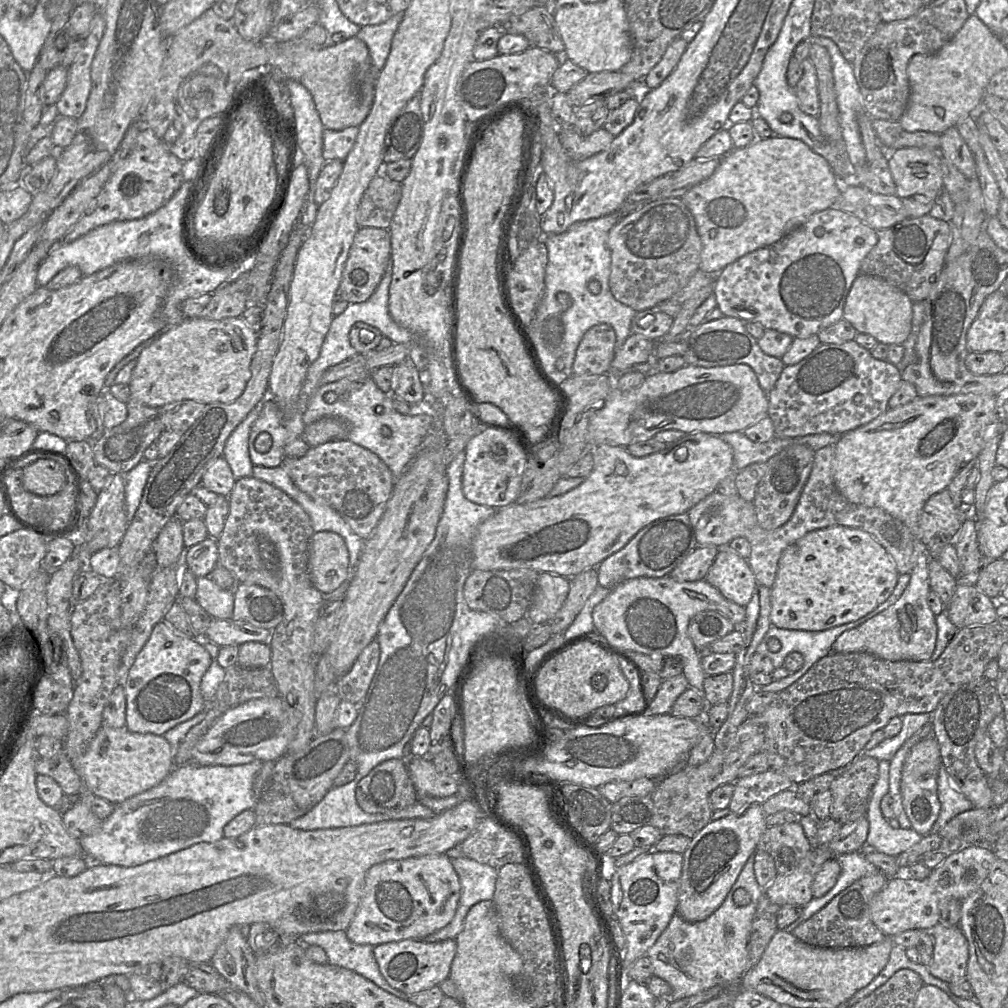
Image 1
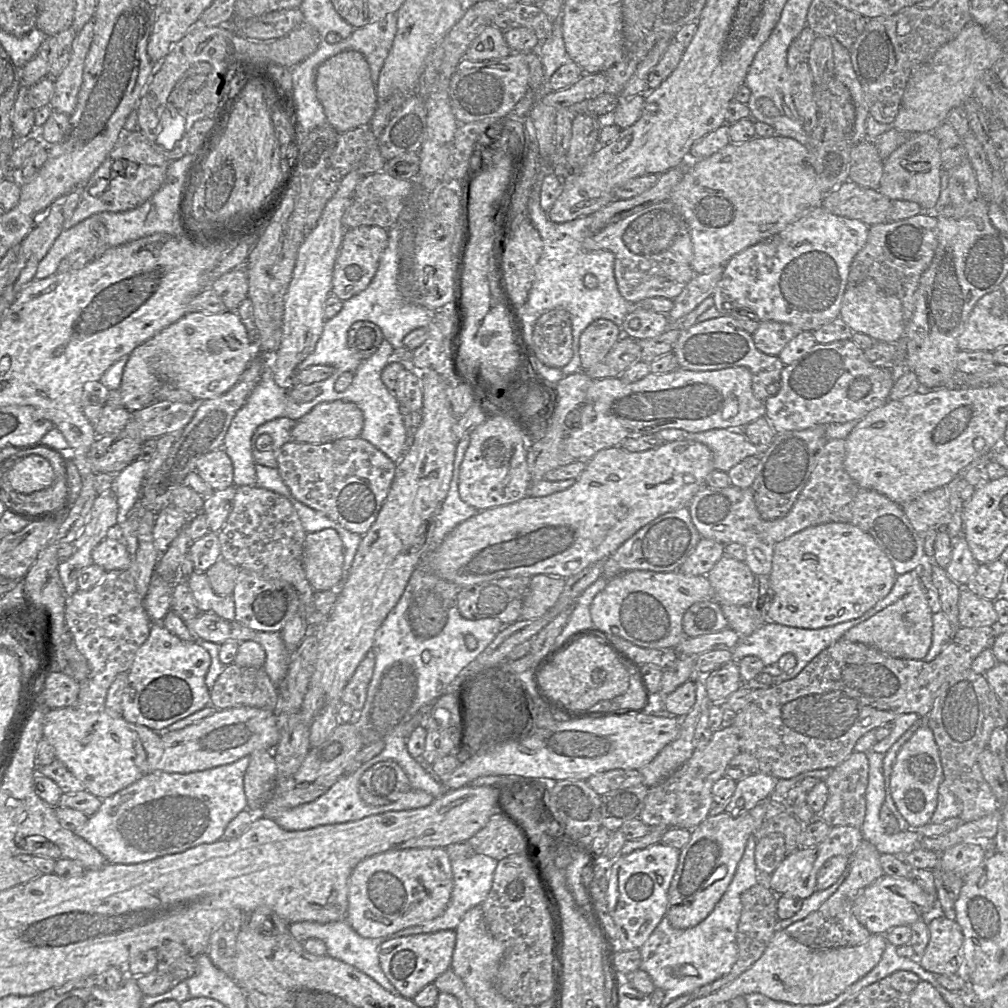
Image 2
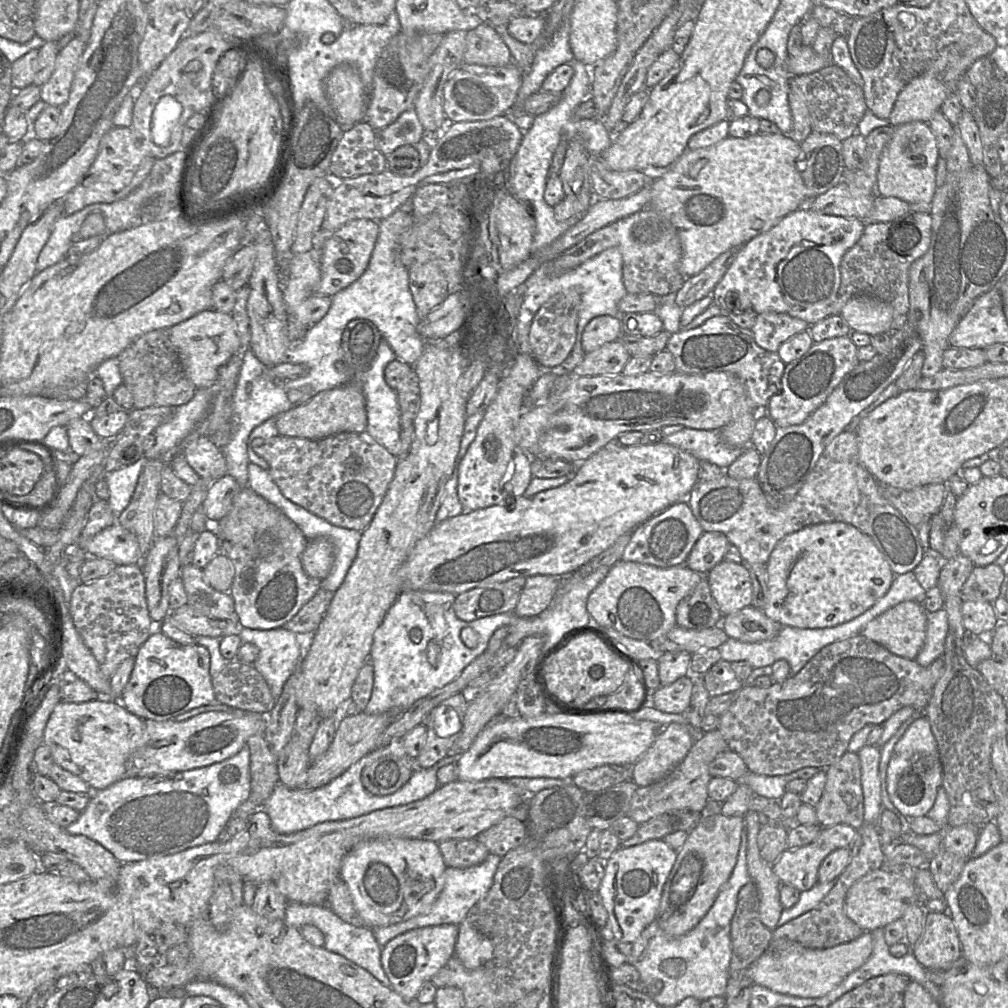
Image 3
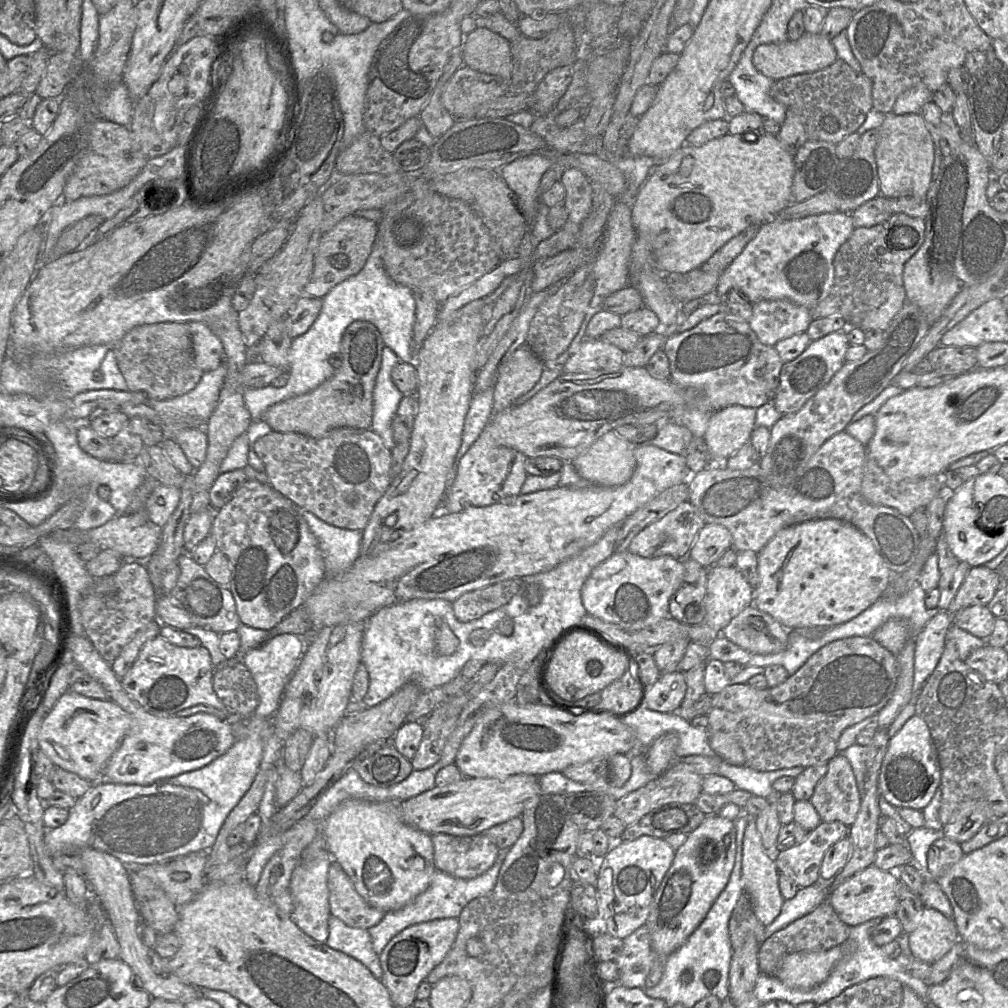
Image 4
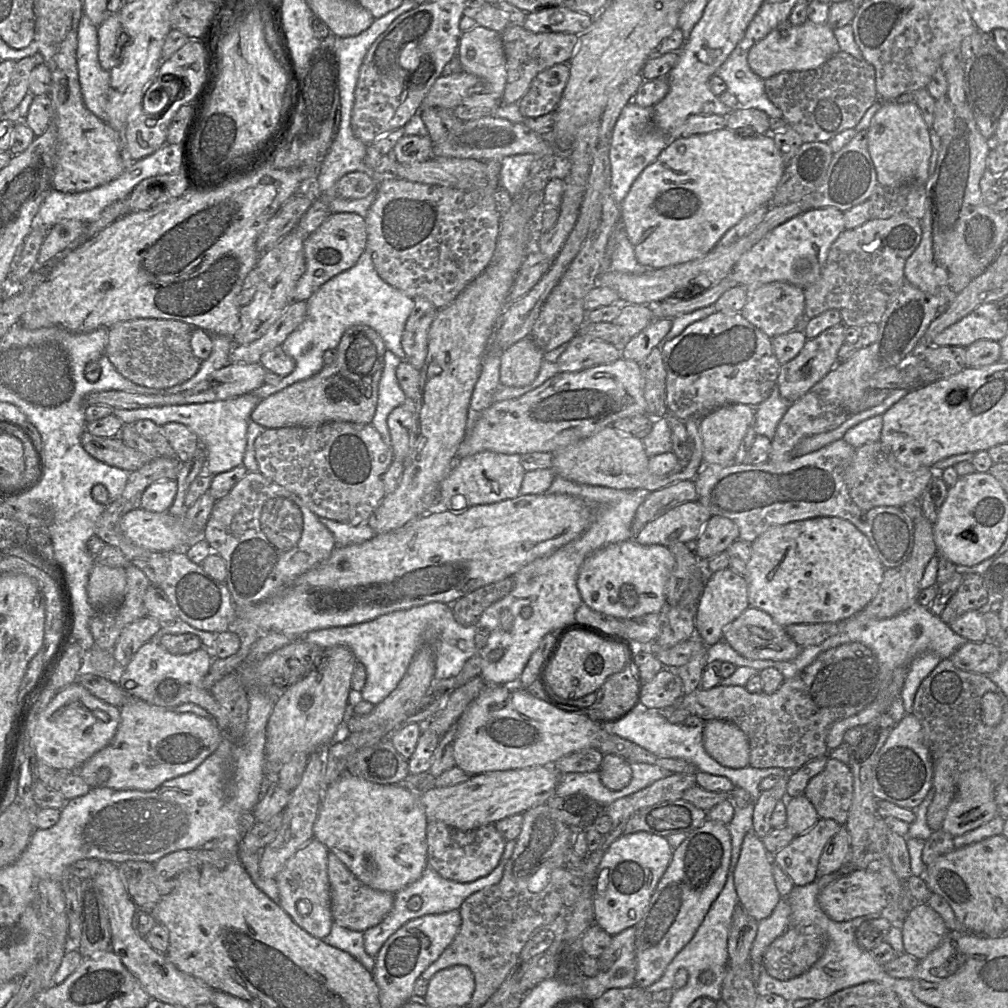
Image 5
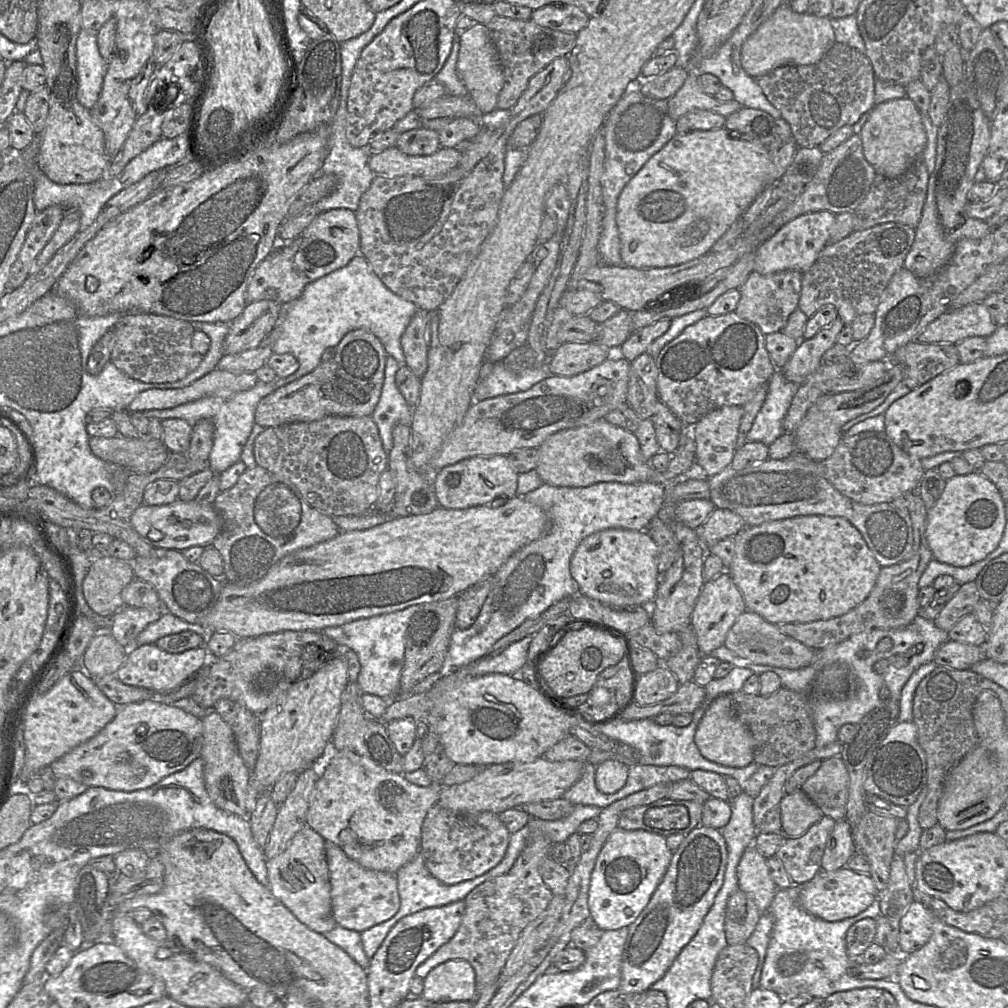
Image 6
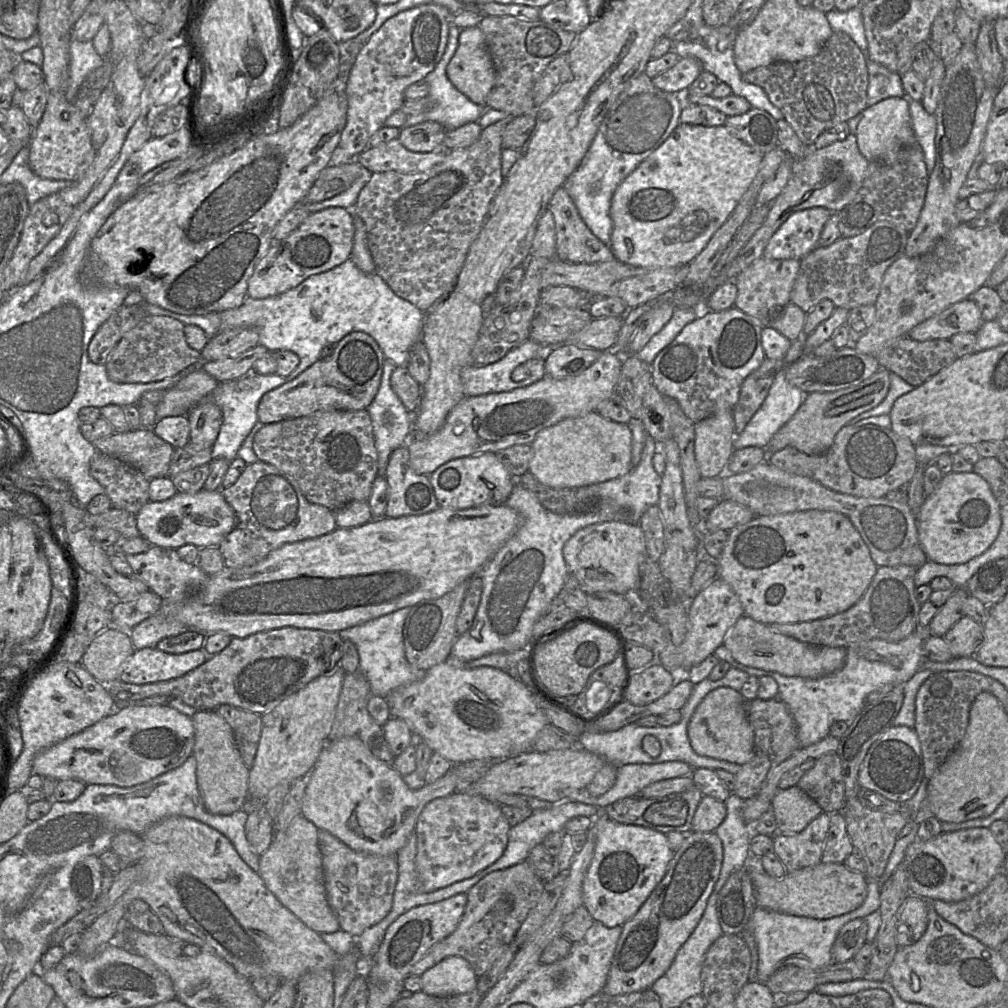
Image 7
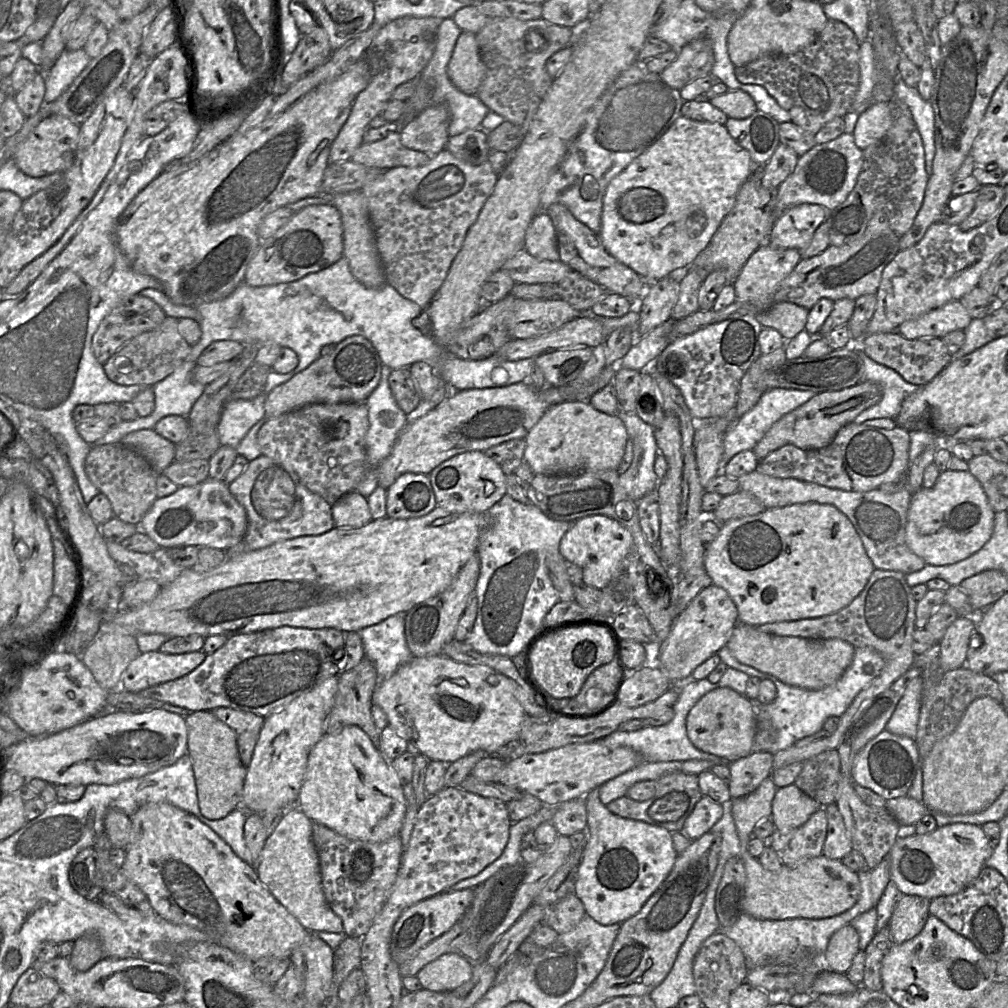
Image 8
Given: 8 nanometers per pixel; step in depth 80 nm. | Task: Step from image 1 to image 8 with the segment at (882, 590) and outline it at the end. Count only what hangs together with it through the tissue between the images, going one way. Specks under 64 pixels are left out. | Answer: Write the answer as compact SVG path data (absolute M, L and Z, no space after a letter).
M819 503L793 504L781 508L769 508L757 515L731 519L720 524L718 536L705 547L704 568L712 584L723 588L730 595L738 610L739 623L751 626L818 618L836 613L848 606L862 592L875 570L860 536L847 516L833 505Z

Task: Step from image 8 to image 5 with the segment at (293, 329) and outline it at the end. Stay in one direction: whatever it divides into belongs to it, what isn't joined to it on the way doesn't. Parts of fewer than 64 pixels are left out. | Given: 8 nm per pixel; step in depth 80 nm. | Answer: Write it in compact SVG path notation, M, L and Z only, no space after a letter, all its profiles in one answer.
M363 252L356 264L334 276L325 282L319 289L306 301L307 315L301 325L295 329L282 343L283 351L294 359L295 369L289 375L283 377L277 385L264 383L262 387L253 393L260 399L264 399L275 394L284 388L312 377L324 367L323 355L329 349L337 348L343 334L354 325L367 325L378 332L387 350L399 357L402 361L406 359L402 348L401 340L406 326L406 322L415 306L414 299L405 295L396 288L386 283L376 272L370 253Z

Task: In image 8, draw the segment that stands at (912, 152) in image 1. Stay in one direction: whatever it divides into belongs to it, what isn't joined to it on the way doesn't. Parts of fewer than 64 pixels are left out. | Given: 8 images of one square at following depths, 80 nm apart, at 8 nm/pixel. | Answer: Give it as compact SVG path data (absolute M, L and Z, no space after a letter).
M888 102L871 104L860 113L852 133L856 146L864 150L880 141L892 123Z

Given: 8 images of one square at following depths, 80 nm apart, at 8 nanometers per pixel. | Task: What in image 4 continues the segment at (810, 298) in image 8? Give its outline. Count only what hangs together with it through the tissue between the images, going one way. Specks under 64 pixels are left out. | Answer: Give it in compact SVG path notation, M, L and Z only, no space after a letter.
M893 213L888 219L885 221L870 226L870 227L858 227L854 228L849 238L839 247L836 252L833 260L834 266L834 283L829 292L829 294L817 304L817 306L810 310L812 319L814 318L822 318L828 317L832 314L840 314L847 322L847 326L850 324L850 320L855 320L858 326L863 331L868 330L881 330L885 331L889 326L891 320L894 316L901 310L905 301L906 301L906 291L904 289L903 284L903 269L904 264L911 258L911 256L920 248L924 241L924 231L925 231L925 221L919 217L911 217L905 213Z

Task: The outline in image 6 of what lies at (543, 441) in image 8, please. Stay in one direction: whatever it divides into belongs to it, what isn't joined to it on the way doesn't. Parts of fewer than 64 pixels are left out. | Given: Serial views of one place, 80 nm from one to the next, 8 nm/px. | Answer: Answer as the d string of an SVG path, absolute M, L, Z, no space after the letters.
M605 419L591 424L558 431L550 435L538 448L539 461L535 471L543 484L558 487L587 487L601 482L626 484L650 482L670 486L688 476L696 463L696 446L692 435L683 427L677 451L664 472L651 467L641 453L636 436Z

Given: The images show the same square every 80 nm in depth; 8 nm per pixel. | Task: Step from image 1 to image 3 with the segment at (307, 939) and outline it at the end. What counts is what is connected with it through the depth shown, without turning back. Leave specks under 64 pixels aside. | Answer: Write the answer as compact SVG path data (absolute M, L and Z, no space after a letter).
M287 902L285 920L288 924L300 929L304 925L316 926L324 935L324 947L344 956L360 967L369 971L383 985L391 988L391 983L381 963L382 947L378 944L373 930L367 926L355 926L340 918L329 906L308 905L298 902Z

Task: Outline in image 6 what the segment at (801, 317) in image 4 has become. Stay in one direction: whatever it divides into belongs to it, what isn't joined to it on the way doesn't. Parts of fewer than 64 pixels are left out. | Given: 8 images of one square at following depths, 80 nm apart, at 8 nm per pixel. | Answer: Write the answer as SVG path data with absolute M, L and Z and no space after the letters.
M783 270L766 275L751 272L740 287L741 299L736 312L756 324L765 335L782 331L789 316L799 308L802 274L796 270Z

